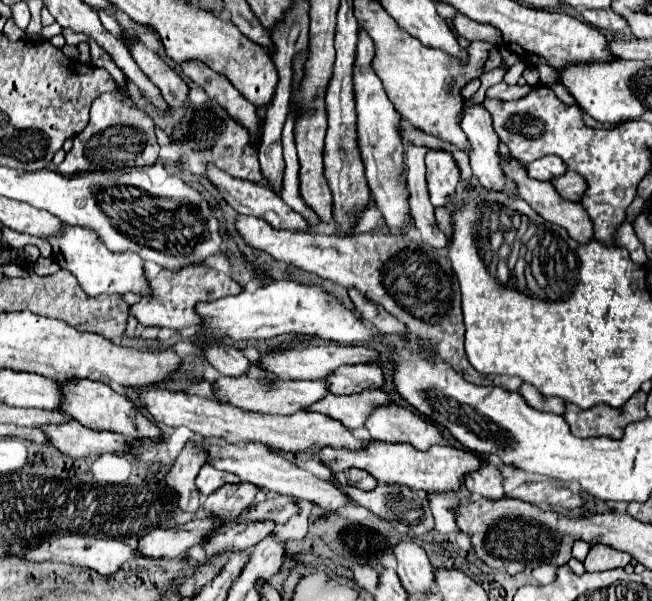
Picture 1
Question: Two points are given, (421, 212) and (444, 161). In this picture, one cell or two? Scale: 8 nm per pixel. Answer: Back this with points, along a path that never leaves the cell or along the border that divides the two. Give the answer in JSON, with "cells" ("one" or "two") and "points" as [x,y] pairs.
{"cells":"two","points":[[429,149],[425,155],[426,180],[430,200],[436,207]]}

